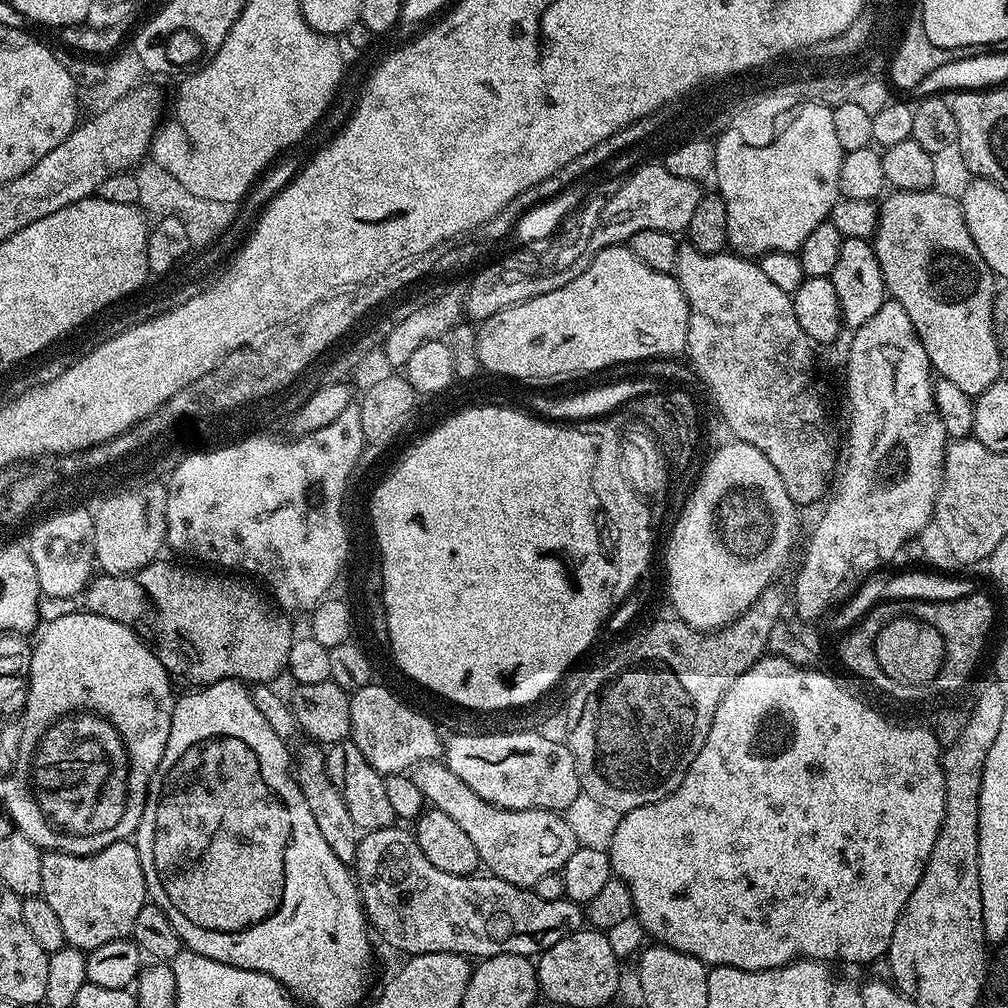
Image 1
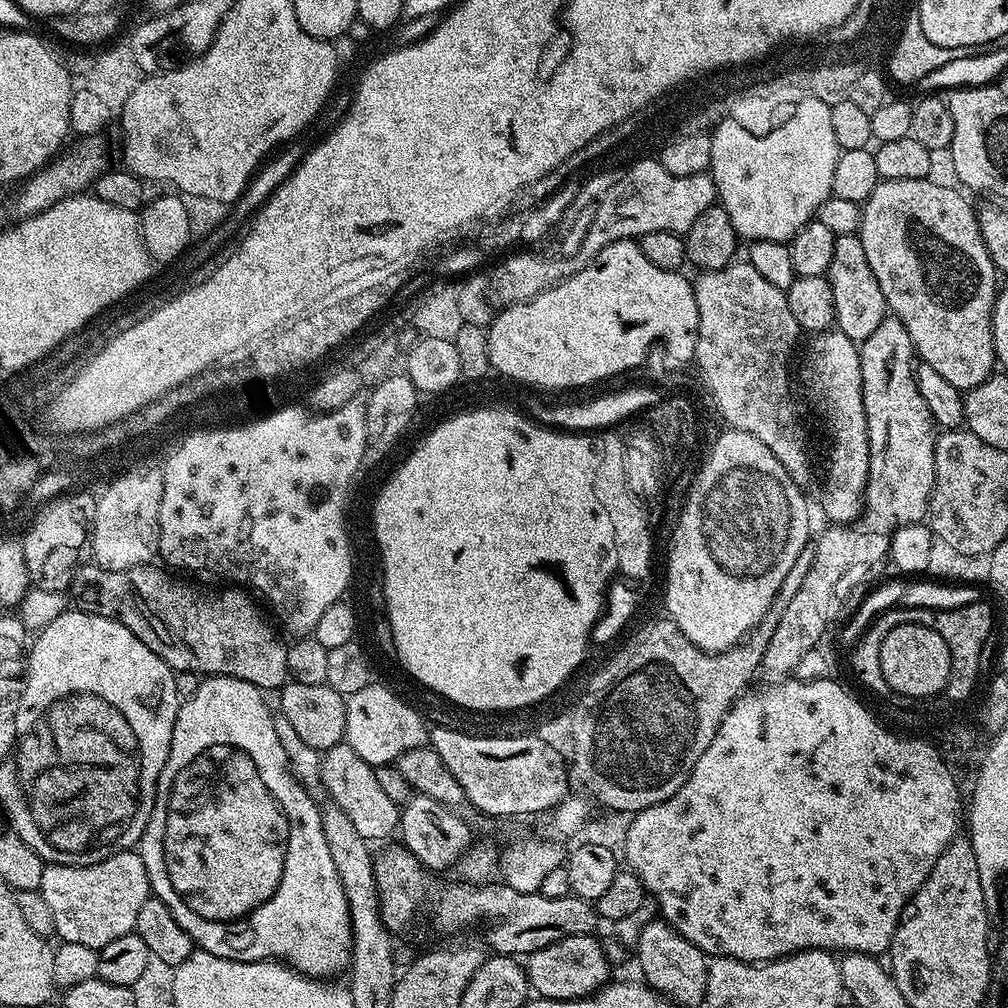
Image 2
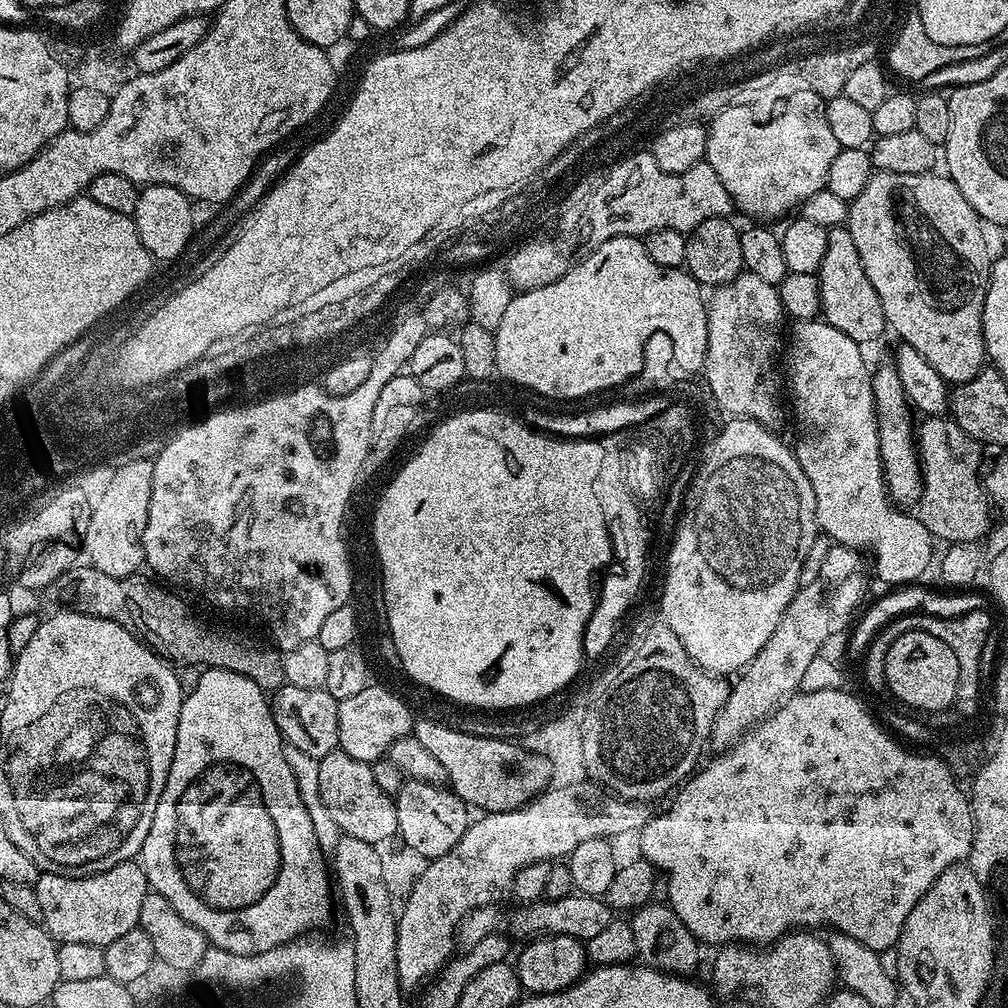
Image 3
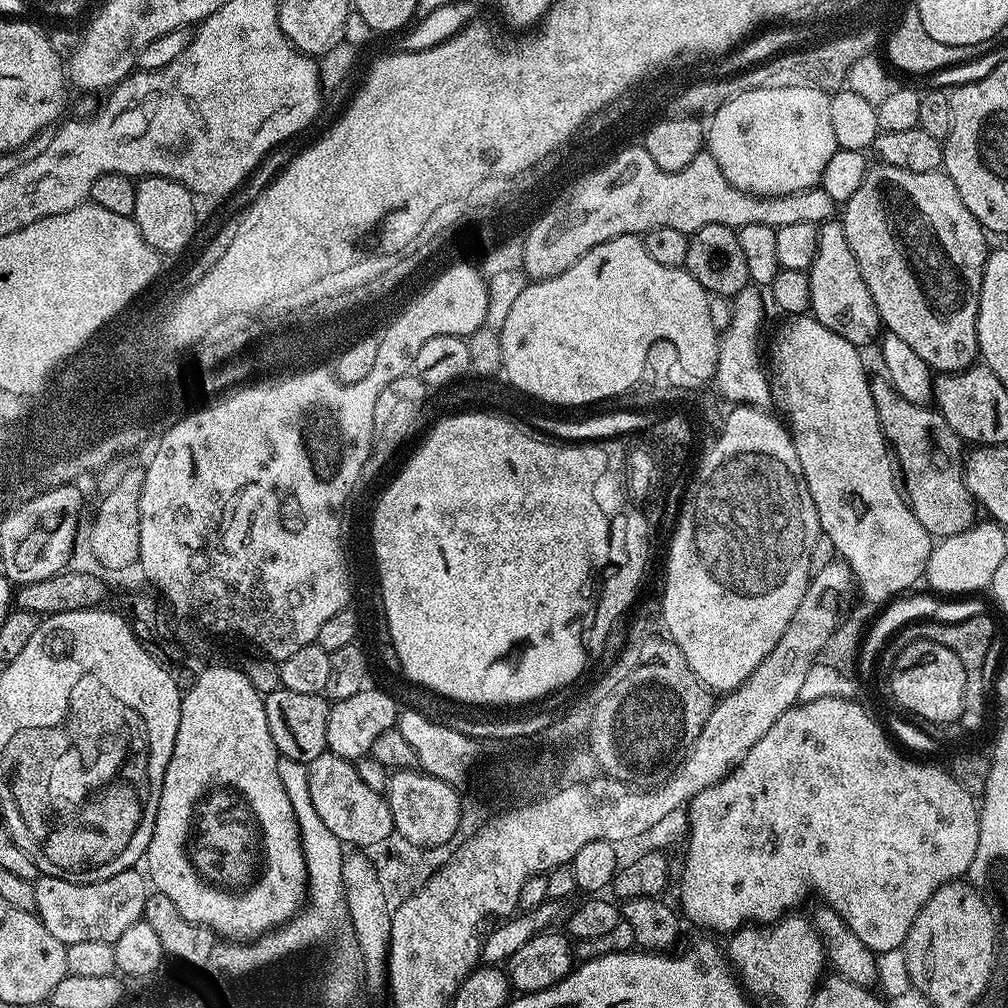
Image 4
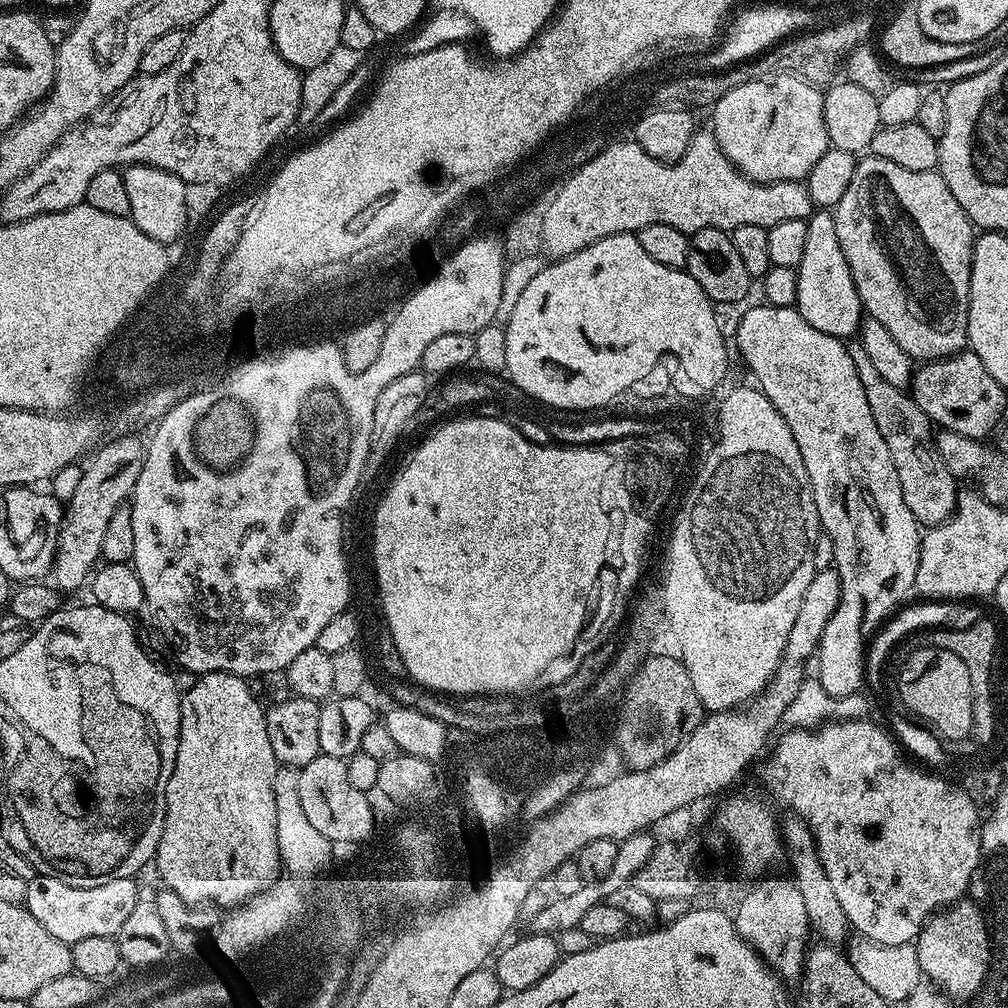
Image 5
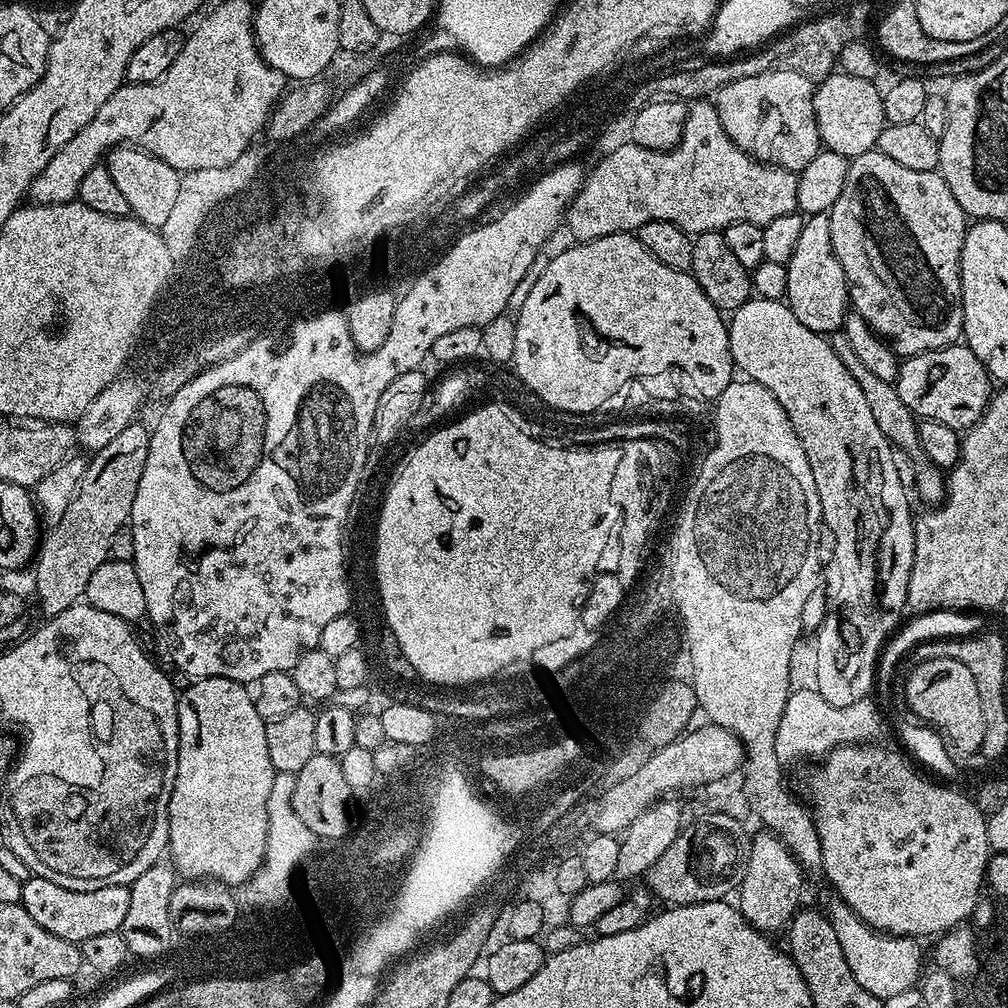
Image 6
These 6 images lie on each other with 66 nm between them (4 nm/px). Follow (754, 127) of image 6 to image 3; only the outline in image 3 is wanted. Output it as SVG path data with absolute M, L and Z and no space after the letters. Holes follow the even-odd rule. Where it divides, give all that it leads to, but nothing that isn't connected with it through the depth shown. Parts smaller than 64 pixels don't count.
M799 92L798 95L796 95L796 100L792 100L792 108L788 108L788 116L780 116L780 120L776 120L776 124L768 124L768 128L752 128L752 120L748 120L748 112L740 112L740 108L727 108L726 110L722 110L722 114L718 114L715 116L711 122L707 125L708 130L708 141L706 142L706 163L712 167L714 170L714 174L718 174L718 178L722 178L722 186L726 186L726 194L730 194L730 198L732 199L733 205L737 209L741 208L742 211L745 212L748 216L753 216L753 221L756 222L772 222L768 220L776 220L779 218L779 216L787 217L789 214L787 212L792 212L797 209L799 209L802 205L807 202L807 200L813 196L814 194L818 194L819 192L825 191L827 182L828 182L828 171L830 170L830 162L834 162L834 158L838 153L840 152L840 144L836 139L834 139L834 133L830 131L830 122L826 122L826 100L825 97L819 96L818 94L814 94L813 92Z

